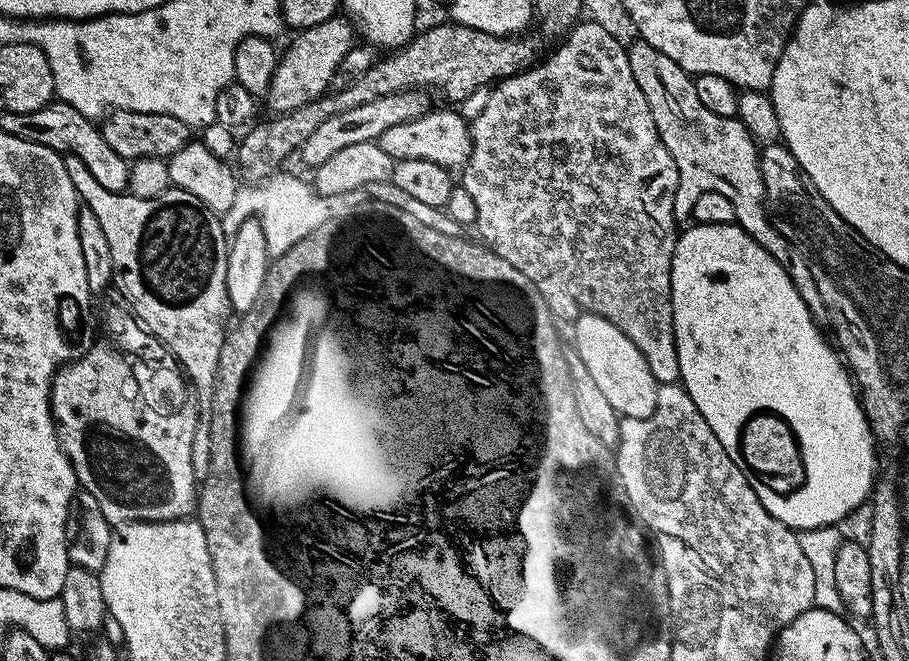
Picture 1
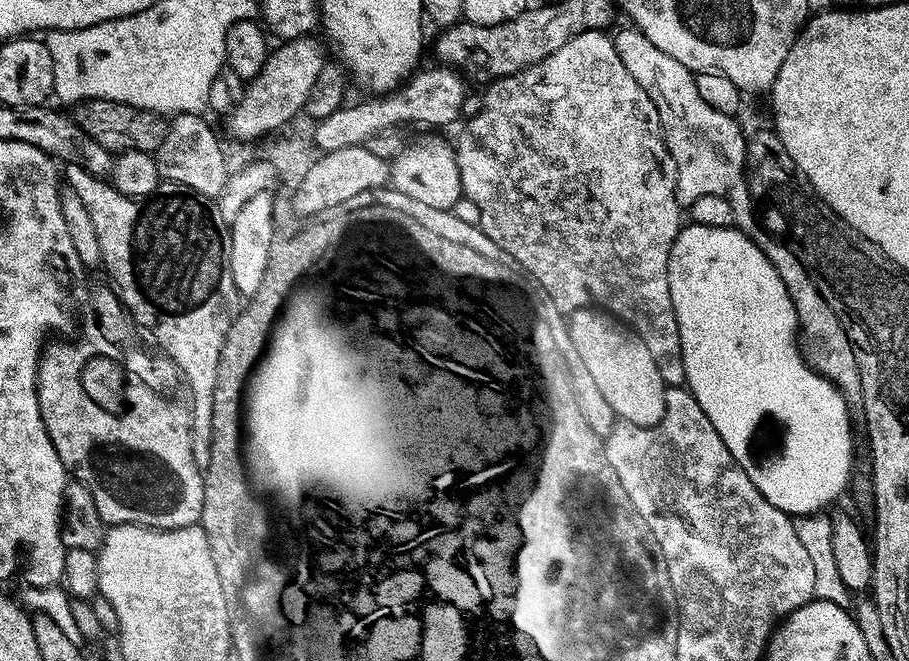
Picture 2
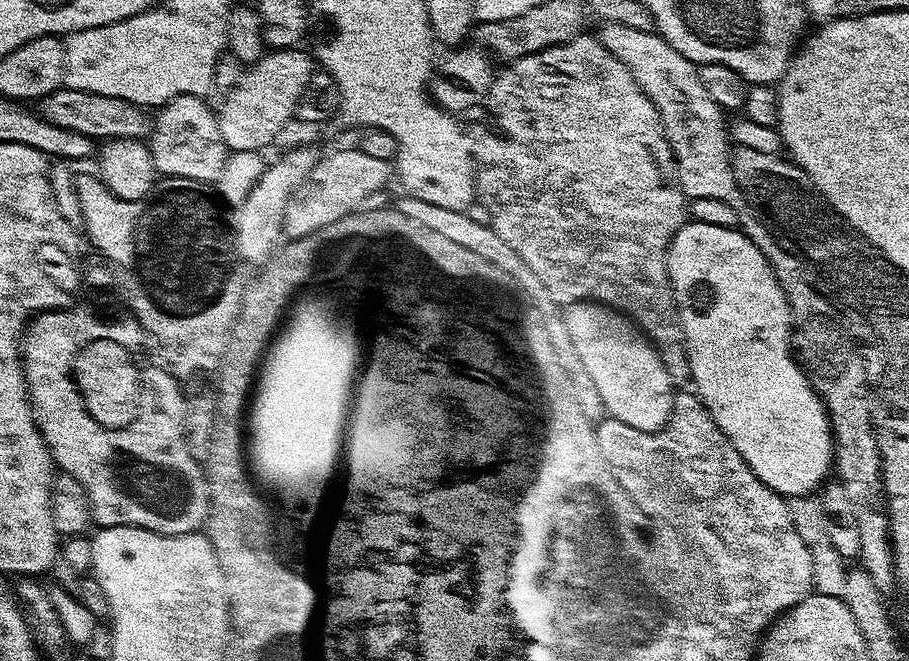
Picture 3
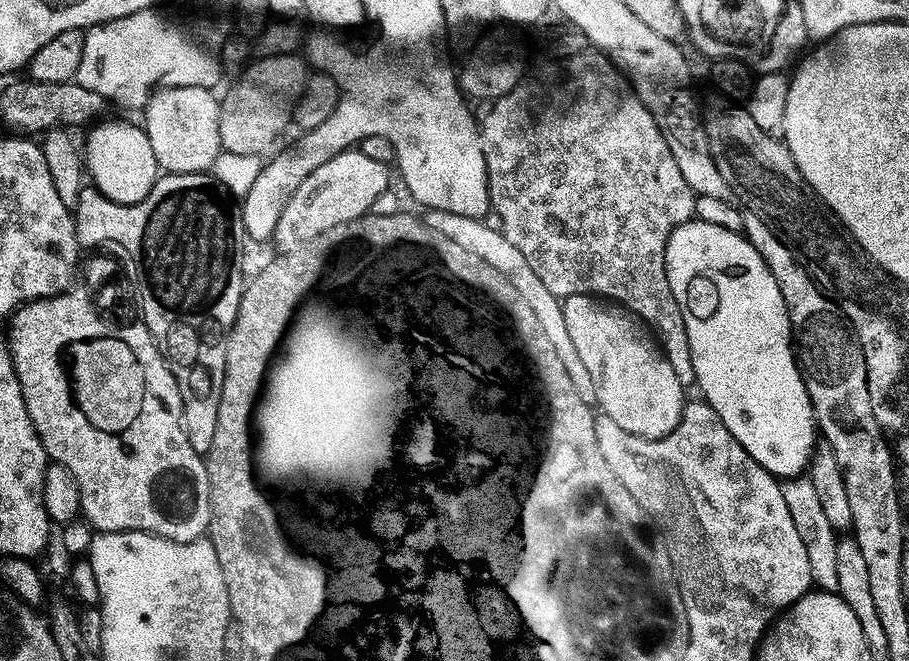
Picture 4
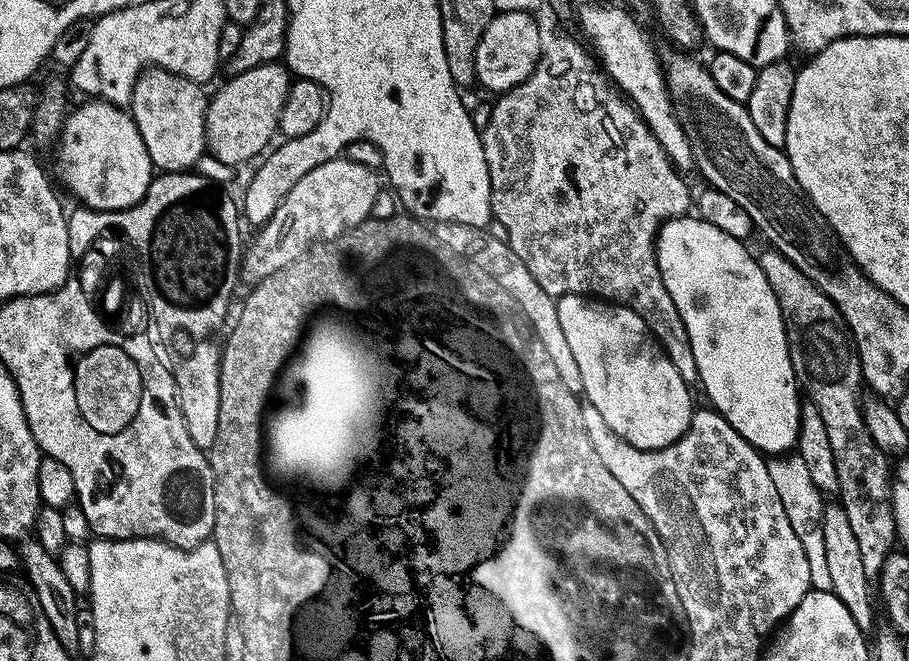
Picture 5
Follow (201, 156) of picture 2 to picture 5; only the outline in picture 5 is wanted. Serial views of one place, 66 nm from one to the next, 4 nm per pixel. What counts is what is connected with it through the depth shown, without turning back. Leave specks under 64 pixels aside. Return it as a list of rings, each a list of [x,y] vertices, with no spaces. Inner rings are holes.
[[[148,67],[135,82],[130,115],[142,134],[152,165],[162,172],[187,171],[205,153],[205,110],[208,94],[197,81],[174,75],[164,68]]]

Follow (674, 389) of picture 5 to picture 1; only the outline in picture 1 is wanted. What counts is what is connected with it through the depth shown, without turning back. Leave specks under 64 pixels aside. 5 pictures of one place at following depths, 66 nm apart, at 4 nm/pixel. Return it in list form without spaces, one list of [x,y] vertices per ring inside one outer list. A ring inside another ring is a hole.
[[[585,312],[574,321],[574,327],[570,337],[571,343],[578,352],[579,358],[586,364],[595,385],[602,390],[603,397],[613,407],[620,418],[646,418],[654,414],[656,405],[657,382],[650,366],[646,362],[644,352],[614,326],[606,318],[594,315],[593,312]]]

